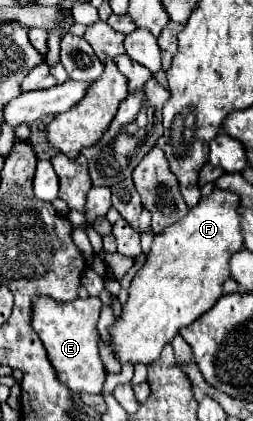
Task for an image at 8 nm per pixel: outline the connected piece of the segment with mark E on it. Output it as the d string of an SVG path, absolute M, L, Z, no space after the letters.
M34 297L32 301L32 329L38 333L58 381L74 393L102 393L106 371L96 343L100 307L102 303L98 297L74 299L70 303L60 303L52 297Z

